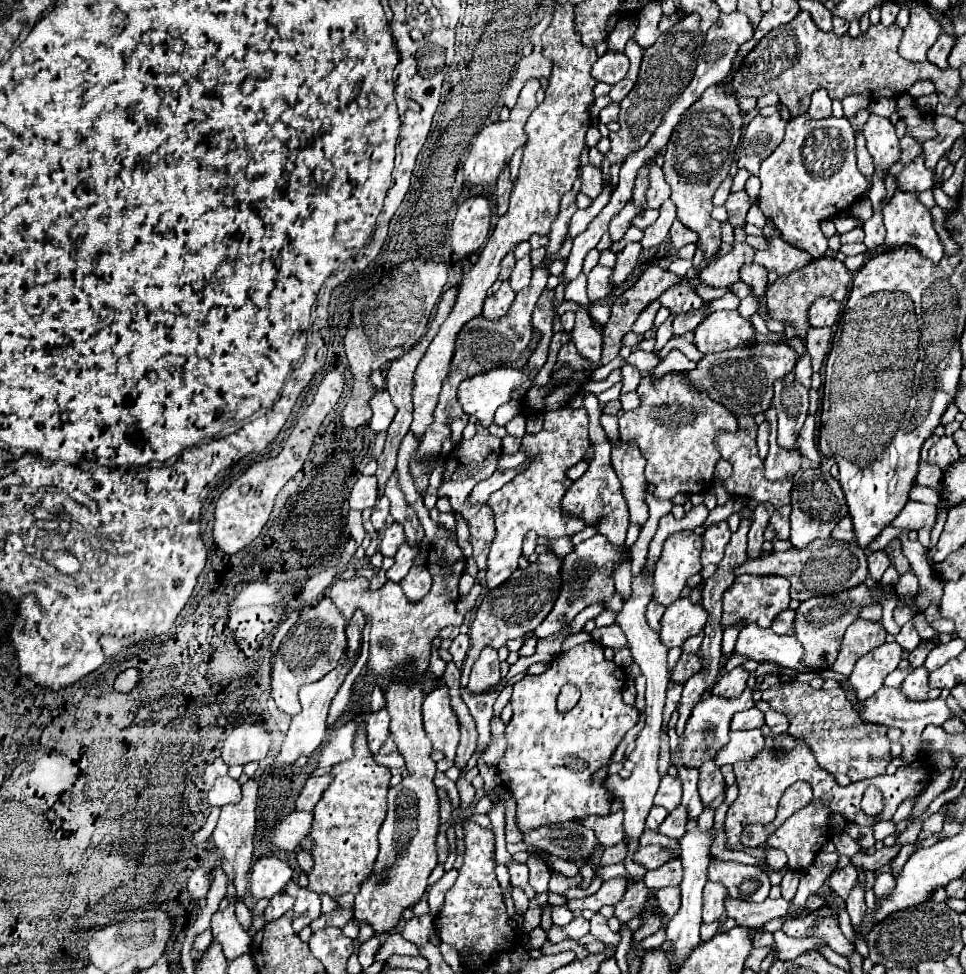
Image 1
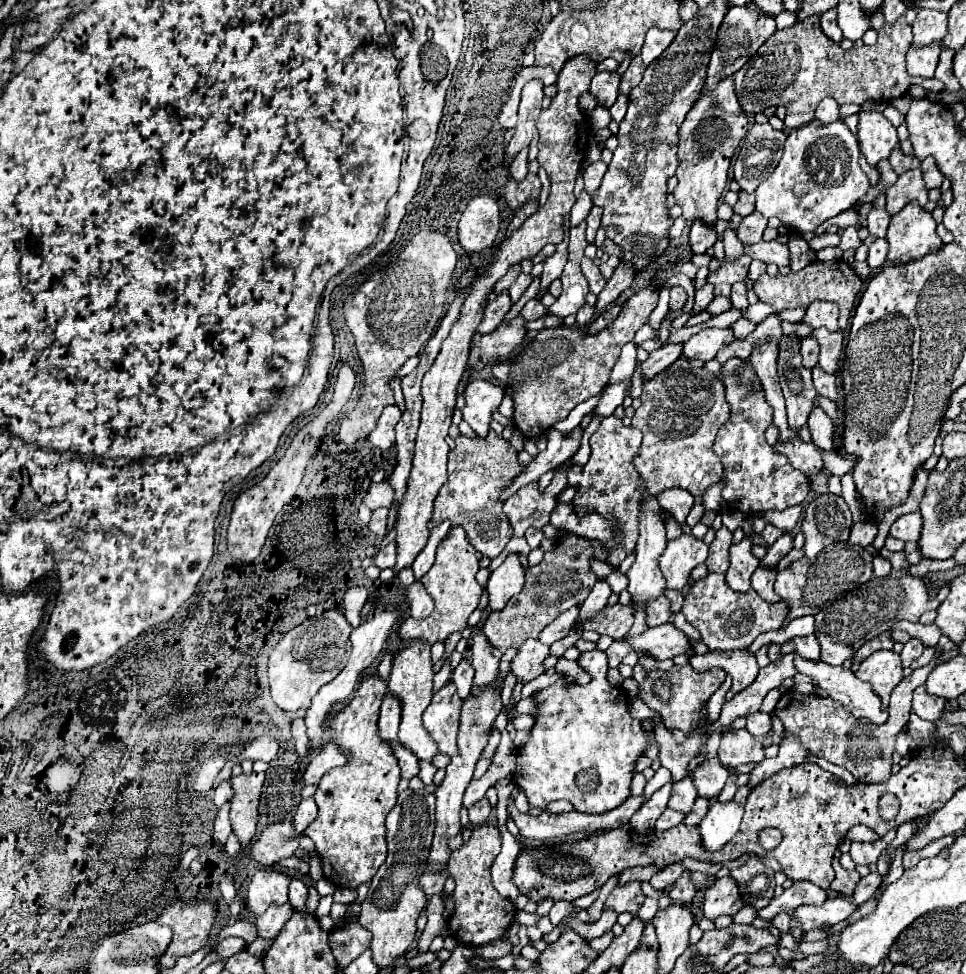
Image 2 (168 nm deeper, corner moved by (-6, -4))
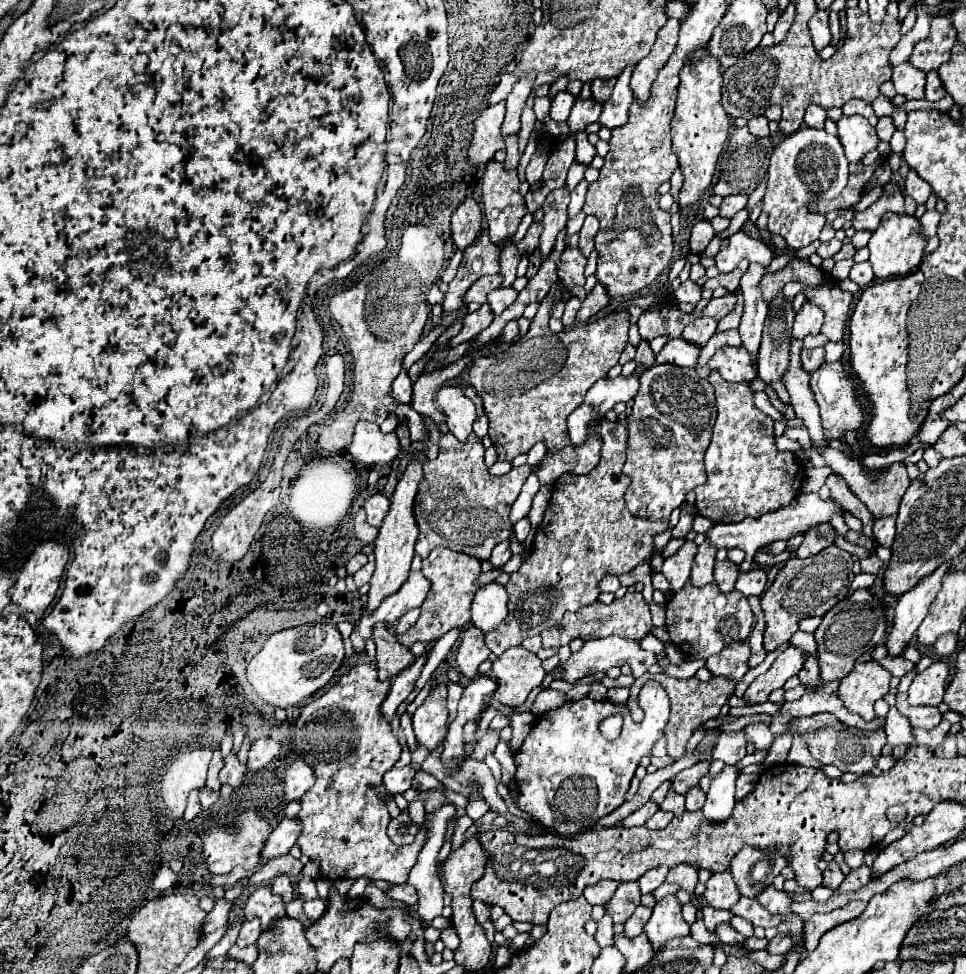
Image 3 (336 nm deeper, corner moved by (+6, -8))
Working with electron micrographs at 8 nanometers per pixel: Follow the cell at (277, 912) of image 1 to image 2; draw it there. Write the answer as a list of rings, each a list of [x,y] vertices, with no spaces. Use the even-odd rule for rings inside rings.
[[[290,903],[268,907],[266,913],[258,915],[256,921],[254,921],[258,937],[262,937],[262,939],[274,939],[274,937],[280,933],[280,929],[284,927],[286,919],[288,919],[292,913],[294,913],[294,911],[292,911],[292,905],[290,905]]]

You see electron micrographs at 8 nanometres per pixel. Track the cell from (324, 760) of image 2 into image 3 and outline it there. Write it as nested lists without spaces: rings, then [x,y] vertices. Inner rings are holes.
[[[296,759],[286,769],[286,777],[284,777],[284,795],[286,795],[286,801],[300,799],[312,787],[312,783],[314,783],[312,767],[308,767],[308,763],[304,759]]]

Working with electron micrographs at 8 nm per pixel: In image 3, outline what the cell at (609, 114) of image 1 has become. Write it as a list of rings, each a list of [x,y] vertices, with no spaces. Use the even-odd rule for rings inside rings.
[[[626,67],[620,73],[610,99],[604,103],[604,109],[602,109],[602,115],[598,121],[600,121],[600,125],[604,125],[608,129],[614,129],[614,127],[624,125],[628,121],[628,107],[632,103],[630,73],[632,73],[632,67]]]

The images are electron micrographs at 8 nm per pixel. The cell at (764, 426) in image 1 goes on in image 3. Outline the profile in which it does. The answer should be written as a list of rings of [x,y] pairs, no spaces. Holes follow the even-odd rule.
[[[785,435],[780,436],[776,439],[776,446],[779,451],[789,451],[795,454],[796,452],[801,450],[801,446],[798,442],[794,440],[790,440]]]

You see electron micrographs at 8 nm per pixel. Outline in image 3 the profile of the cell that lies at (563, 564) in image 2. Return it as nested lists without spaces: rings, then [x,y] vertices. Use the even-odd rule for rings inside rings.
[[[598,421],[596,427],[602,439],[600,463],[586,475],[564,473],[554,483],[550,505],[540,523],[530,557],[510,575],[508,617],[504,625],[484,635],[486,647],[494,655],[502,655],[508,647],[520,645],[532,635],[560,623],[566,611],[578,611],[598,599],[598,581],[612,573],[630,573],[640,563],[648,561],[654,549],[654,535],[666,531],[668,519],[648,519],[632,515],[624,501],[630,477],[622,471],[628,451],[628,431],[622,423]]]

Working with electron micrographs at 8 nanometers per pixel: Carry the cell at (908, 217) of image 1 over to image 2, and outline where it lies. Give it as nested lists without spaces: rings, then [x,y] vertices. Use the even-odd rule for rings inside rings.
[[[908,203],[900,213],[892,215],[886,241],[890,243],[888,261],[892,265],[922,259],[942,247],[934,217],[918,203]]]

